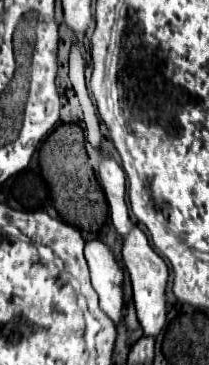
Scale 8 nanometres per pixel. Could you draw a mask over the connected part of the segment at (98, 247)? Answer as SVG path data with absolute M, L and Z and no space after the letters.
M98 239L88 241L84 249L88 267L90 267L90 277L92 285L100 297L100 307L104 313L118 323L120 321L120 311L122 311L122 279L124 271L116 263L112 251Z

